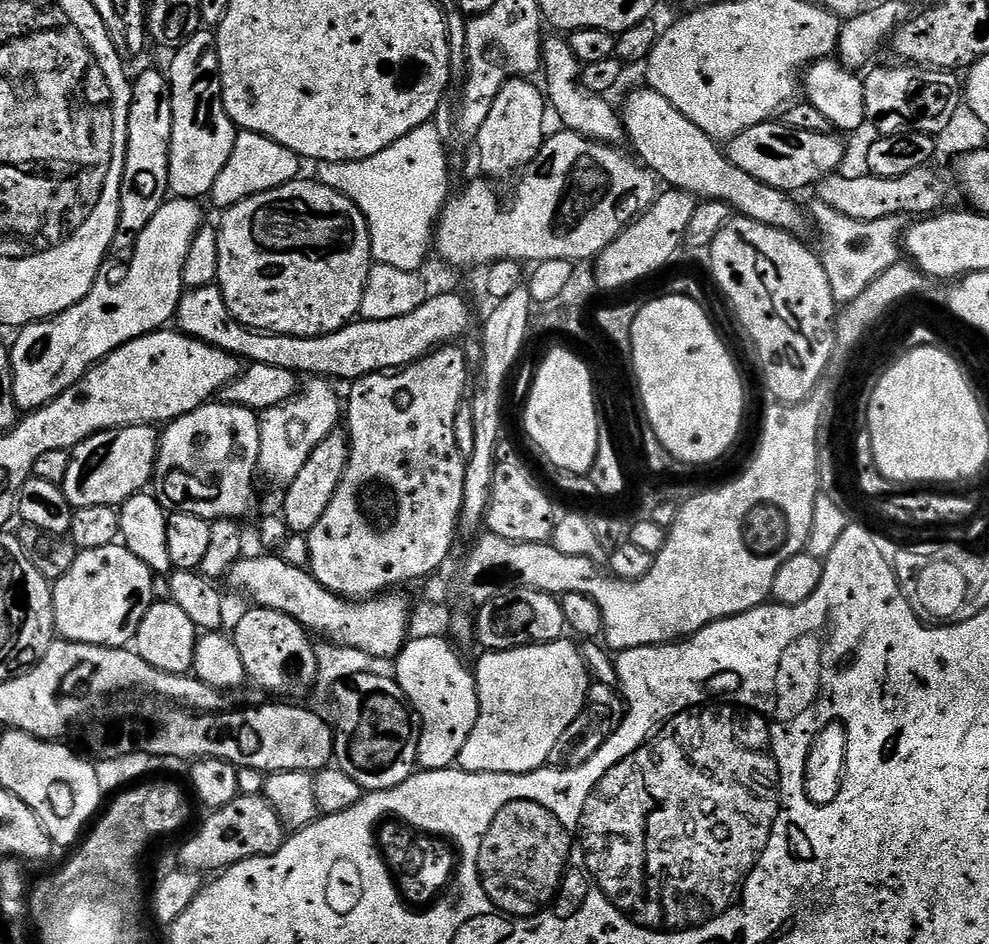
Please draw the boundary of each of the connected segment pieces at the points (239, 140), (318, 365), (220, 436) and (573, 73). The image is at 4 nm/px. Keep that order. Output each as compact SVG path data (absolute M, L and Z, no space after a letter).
M237 131L234 150L230 150L230 158L226 166L222 166L222 174L214 182L210 193L210 201L219 210L233 208L251 196L262 194L266 190L274 190L278 186L288 184L301 175L301 157L295 156L286 146L274 142L269 136L257 132Z
M207 284L185 291L176 307L174 324L194 340L201 340L254 364L282 366L282 370L290 370L304 378L355 382L375 372L391 373L406 368L437 348L459 341L459 336L472 324L472 308L458 293L444 292L441 296L429 295L416 310L402 317L386 321L360 318L325 336L277 336L274 332L257 332L238 323L230 314L219 287Z
M206 403L198 410L171 421L163 429L154 484L160 487L159 495L168 504L172 503L175 511L194 514L203 520L236 520L251 510L252 499L256 496L252 479L258 476L260 463L260 418L257 413L237 404L216 403Z
M560 34L543 41L542 44L542 77L548 83L546 87L546 100L556 111L563 127L569 132L577 132L587 140L597 140L599 144L620 146L628 139L624 122L619 111L616 112L607 104L604 96L595 96L590 90L584 88L582 79L582 65L580 59L570 50L567 39Z

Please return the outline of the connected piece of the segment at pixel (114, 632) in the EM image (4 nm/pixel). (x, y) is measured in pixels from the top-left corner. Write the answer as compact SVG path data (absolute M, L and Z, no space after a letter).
M123 543L110 546L98 546L98 550L80 550L70 570L52 584L52 601L54 602L54 622L56 631L63 639L73 640L79 644L97 644L103 648L122 648L131 645L138 634L146 610L157 599L157 577L130 552Z

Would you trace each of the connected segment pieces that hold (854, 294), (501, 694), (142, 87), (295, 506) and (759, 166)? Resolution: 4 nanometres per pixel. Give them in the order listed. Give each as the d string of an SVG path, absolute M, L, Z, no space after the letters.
M813 204L810 220L816 223L816 232L820 235L819 251L829 275L830 290L837 305L847 306L866 290L866 286L870 286L870 282L886 274L890 266L901 263L906 220L903 216L887 216L874 222L862 222L858 218L846 218L846 214L838 214L838 210L825 204Z
M561 638L549 644L531 644L505 652L483 653L484 657L474 664L480 713L478 722L474 722L474 730L470 730L470 738L466 738L466 746L462 746L459 767L465 772L522 774L543 768L553 759L555 744L582 715L588 704L588 663L584 661L583 651L575 648L571 642L571 639Z
M148 68L140 77L135 77L132 86L132 101L128 115L128 144L122 152L124 173L120 183L120 213L118 230L114 234L112 252L131 253L138 242L138 234L146 230L150 218L158 214L164 201L169 199L168 159L172 141L172 85L165 73Z
M337 426L333 432L326 434L318 446L306 458L306 466L298 470L298 478L294 478L283 489L284 509L282 515L289 533L307 534L318 526L322 514L326 514L326 506L330 506L330 498L334 498L334 490L338 490L338 482L342 482L342 474L348 461L348 434L343 427Z
M769 122L750 126L750 130L742 130L742 134L727 141L726 155L738 170L746 170L750 178L758 178L758 182L771 188L797 194L803 188L811 189L839 169L836 167L844 160L844 144L839 135L832 135L836 134L798 130L783 122Z

